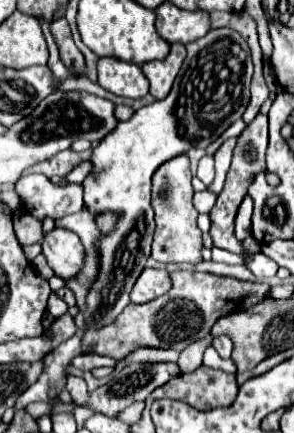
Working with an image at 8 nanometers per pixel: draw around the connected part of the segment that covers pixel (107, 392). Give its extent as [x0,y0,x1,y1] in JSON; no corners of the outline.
[66,363,180,417]

